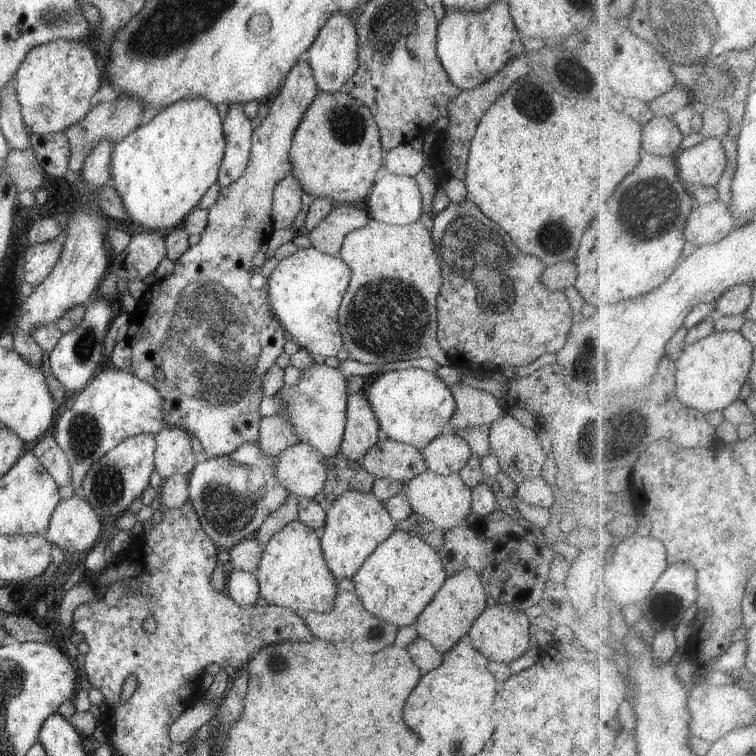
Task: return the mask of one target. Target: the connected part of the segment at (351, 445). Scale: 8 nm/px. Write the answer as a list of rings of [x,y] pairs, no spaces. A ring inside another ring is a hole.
[[[362,391],[349,392],[346,412],[340,452],[349,461],[360,464],[361,458],[380,440],[380,427]]]

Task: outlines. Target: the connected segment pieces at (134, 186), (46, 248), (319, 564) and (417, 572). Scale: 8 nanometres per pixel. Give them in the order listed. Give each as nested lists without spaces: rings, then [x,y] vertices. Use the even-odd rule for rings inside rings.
[[[205,98],[175,102],[113,146],[110,184],[116,189],[128,219],[144,231],[180,226],[206,191],[218,180],[226,139],[218,110]]]
[[[59,239],[29,246],[24,264],[24,280],[32,286],[39,285],[52,272],[54,265],[63,251]]]
[[[299,497],[298,521],[288,523],[264,545],[264,554],[255,575],[259,582],[259,593],[268,604],[292,609],[301,615],[310,611],[329,613],[334,608],[338,581],[326,564],[319,539],[319,532],[324,528],[326,515],[327,512],[314,498]]]
[[[396,530],[376,547],[351,580],[355,584],[355,593],[370,614],[404,628],[415,623],[417,616],[428,606],[447,578],[438,550],[419,536]]]

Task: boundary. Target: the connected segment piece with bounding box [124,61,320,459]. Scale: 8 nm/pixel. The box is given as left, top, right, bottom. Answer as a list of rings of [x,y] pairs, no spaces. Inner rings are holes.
[[[305,61],[296,63],[288,71],[279,90],[272,106],[266,109],[266,116],[253,130],[244,174],[227,187],[221,187],[215,203],[207,208],[208,226],[201,232],[200,241],[178,257],[171,275],[148,286],[137,301],[129,328],[124,333],[132,351],[129,372],[156,387],[163,400],[167,426],[184,429],[192,437],[196,436],[208,459],[232,454],[244,443],[258,443],[262,418],[259,406],[264,398],[263,376],[284,352],[288,337],[271,311],[266,286],[254,289],[250,285],[251,276],[258,271],[252,260],[260,250],[267,251],[269,237],[274,231],[271,217],[273,192],[280,180],[291,174],[289,152],[293,136],[320,90]],[[156,370],[162,370],[162,380],[156,378]]]

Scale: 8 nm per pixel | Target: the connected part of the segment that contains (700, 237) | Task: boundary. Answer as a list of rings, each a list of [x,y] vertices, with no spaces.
[[[724,201],[700,205],[693,210],[687,226],[687,239],[699,247],[722,242],[734,231],[733,210]]]

